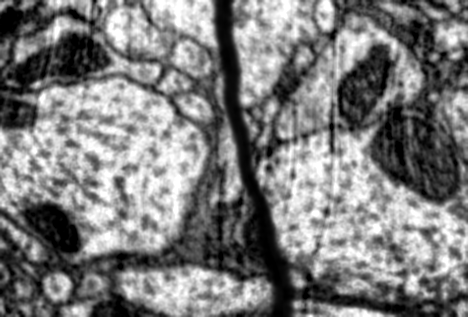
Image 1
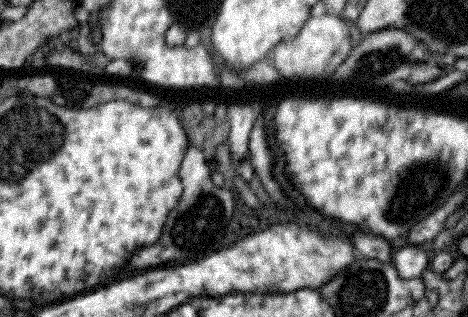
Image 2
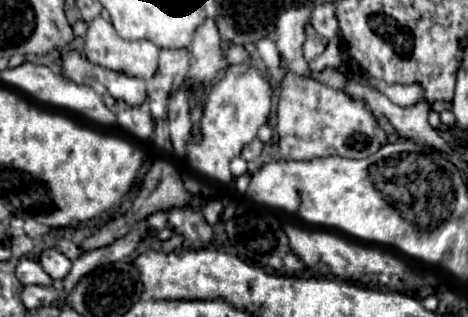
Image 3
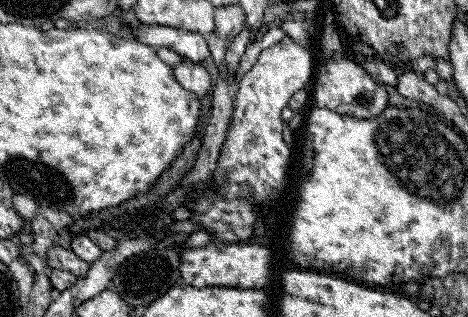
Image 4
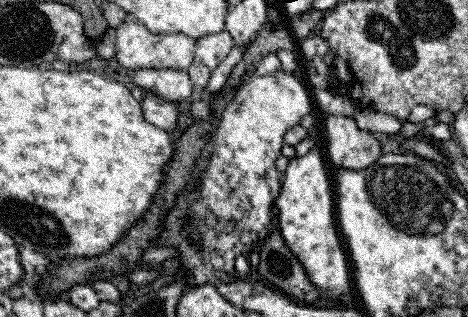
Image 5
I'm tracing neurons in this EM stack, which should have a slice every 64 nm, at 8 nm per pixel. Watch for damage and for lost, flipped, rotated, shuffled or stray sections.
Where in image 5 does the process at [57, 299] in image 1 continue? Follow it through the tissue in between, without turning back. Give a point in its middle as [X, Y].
[82, 297]

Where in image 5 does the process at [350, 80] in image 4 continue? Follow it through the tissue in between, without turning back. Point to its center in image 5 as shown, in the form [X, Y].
[338, 140]

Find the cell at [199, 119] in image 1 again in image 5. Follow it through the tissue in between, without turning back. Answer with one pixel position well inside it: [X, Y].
[164, 115]

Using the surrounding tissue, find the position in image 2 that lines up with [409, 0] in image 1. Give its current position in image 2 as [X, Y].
[18, 14]

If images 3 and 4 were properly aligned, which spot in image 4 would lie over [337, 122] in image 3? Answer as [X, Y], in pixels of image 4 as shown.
[344, 76]

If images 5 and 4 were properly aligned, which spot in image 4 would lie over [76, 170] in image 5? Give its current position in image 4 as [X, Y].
[88, 131]

